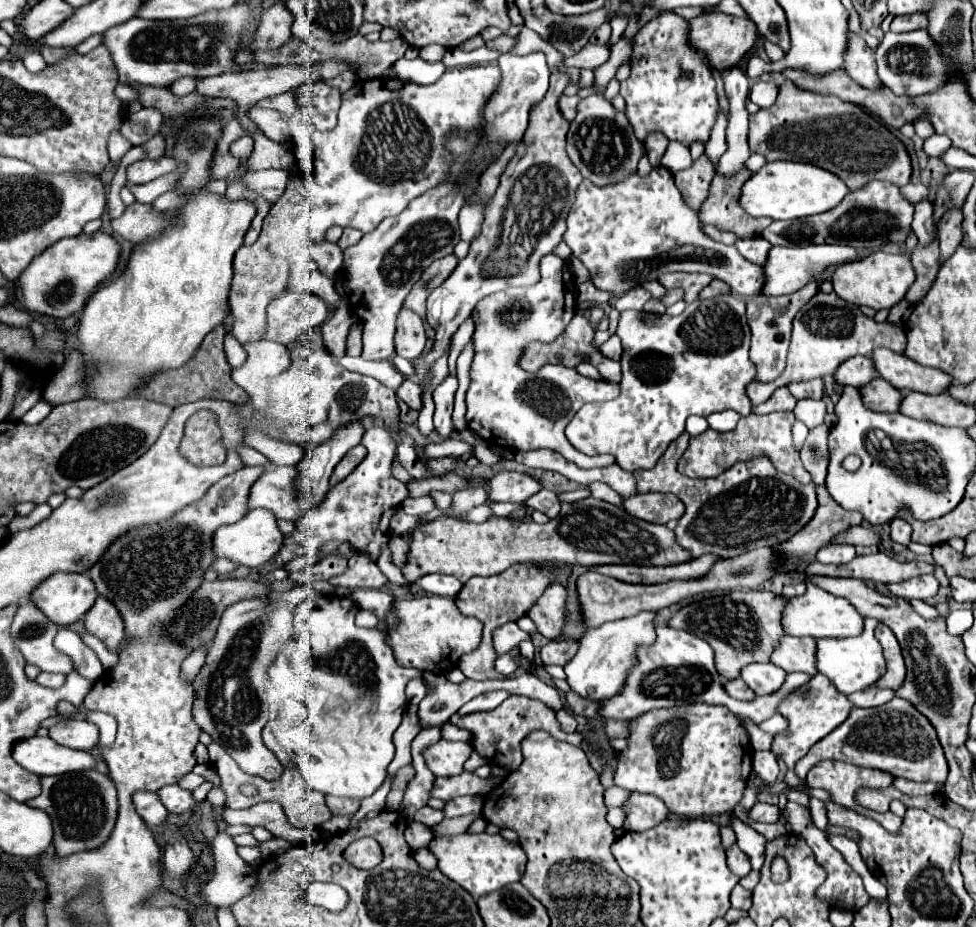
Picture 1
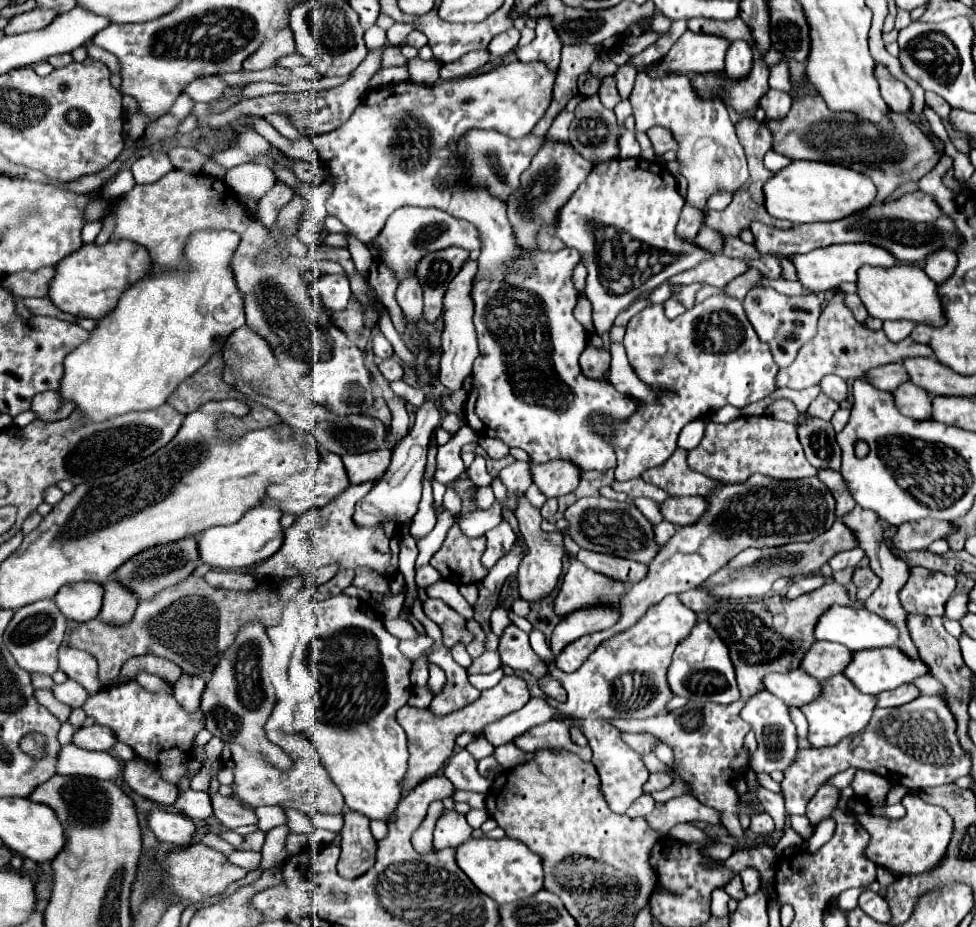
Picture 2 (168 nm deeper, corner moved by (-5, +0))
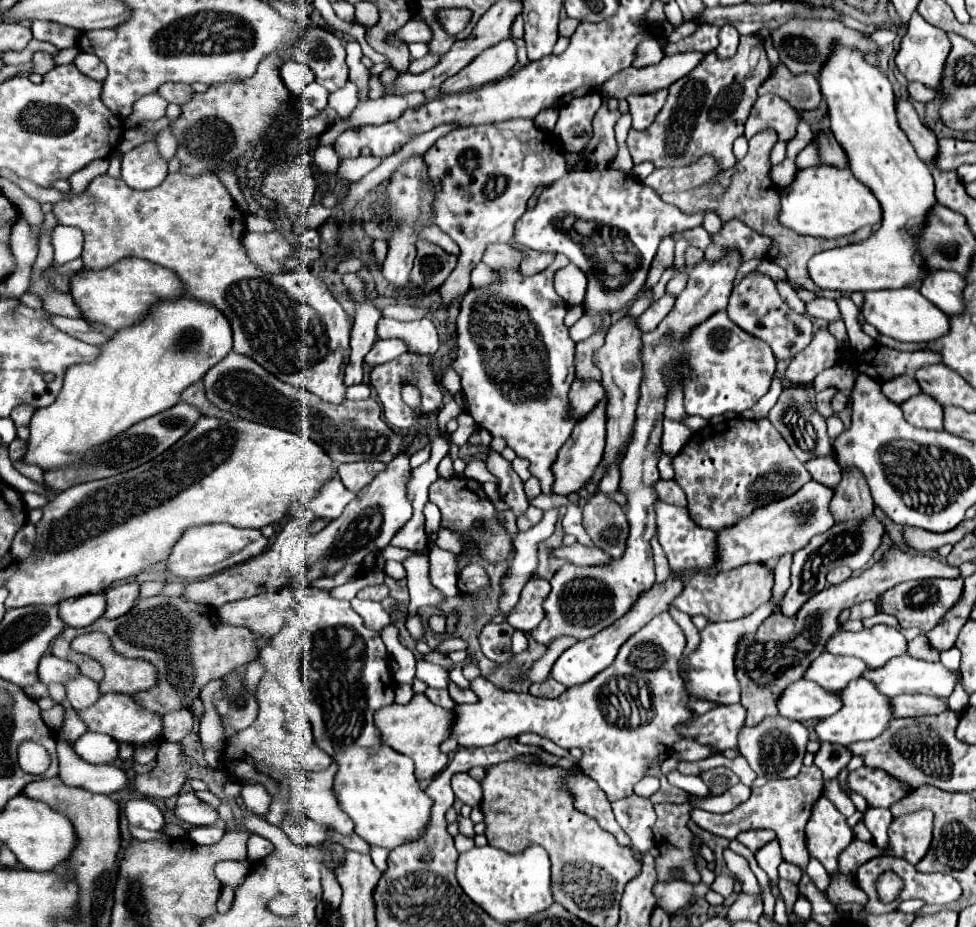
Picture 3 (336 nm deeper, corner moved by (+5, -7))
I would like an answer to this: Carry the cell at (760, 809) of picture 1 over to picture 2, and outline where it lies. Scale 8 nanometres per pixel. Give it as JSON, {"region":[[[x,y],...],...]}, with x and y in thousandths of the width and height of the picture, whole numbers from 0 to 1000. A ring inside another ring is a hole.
{"region":[[[775,877],[768,886],[768,896],[775,901],[789,901],[793,899],[793,886],[787,877]]]}

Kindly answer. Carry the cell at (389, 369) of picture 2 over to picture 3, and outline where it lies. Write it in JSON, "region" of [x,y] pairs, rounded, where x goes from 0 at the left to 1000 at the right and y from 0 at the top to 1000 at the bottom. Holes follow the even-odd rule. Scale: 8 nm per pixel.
{"region":[[[372,413],[359,416],[356,420],[355,430],[357,431],[375,431],[380,424],[379,417]]]}

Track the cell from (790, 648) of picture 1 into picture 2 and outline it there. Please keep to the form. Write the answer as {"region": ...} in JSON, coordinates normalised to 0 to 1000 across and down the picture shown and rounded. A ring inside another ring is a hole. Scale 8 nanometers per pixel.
{"region":[[[834,691],[828,704],[824,704],[820,722],[836,730],[838,735],[846,735],[863,726],[869,713],[871,713],[871,702],[865,696],[850,691]]]}

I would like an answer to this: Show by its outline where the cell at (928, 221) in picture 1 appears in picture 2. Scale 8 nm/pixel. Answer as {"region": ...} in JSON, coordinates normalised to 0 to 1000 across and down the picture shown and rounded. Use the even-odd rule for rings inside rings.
{"region":[[[963,269],[963,273],[953,273],[951,282],[947,282],[947,292],[949,297],[959,303],[959,305],[967,305],[977,288],[980,288],[980,273],[975,273],[975,269]]]}

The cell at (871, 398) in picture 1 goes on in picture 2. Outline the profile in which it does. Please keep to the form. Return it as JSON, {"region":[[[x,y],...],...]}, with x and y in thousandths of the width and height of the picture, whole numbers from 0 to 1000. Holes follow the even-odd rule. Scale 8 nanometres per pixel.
{"region":[[[926,413],[922,420],[914,422],[914,428],[918,433],[918,439],[922,439],[922,446],[934,452],[953,452],[953,426],[939,417],[936,413]]]}

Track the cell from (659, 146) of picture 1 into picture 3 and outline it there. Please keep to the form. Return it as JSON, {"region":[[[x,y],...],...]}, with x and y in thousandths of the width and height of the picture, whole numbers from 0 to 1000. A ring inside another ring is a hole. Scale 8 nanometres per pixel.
{"region":[[[758,39],[756,56],[748,60],[748,65],[738,65],[734,56],[725,56],[723,65],[719,65],[719,69],[715,69],[715,73],[711,73],[707,82],[701,82],[699,86],[693,86],[686,93],[686,101],[680,117],[676,119],[670,134],[662,142],[654,142],[645,138],[641,155],[650,177],[666,173],[672,181],[699,181],[709,177],[721,166],[723,168],[732,166],[732,170],[736,173],[736,181],[740,183],[750,181],[754,177],[754,170],[750,166],[750,153],[762,145],[762,132],[768,123],[773,108],[777,106],[775,99],[787,82],[789,82],[789,67],[787,67],[785,54],[781,45],[773,39]]]}

